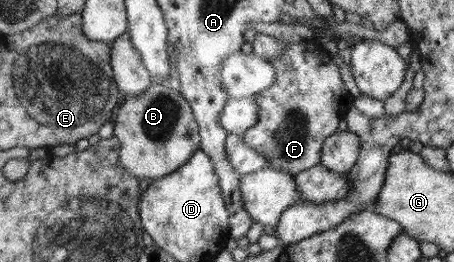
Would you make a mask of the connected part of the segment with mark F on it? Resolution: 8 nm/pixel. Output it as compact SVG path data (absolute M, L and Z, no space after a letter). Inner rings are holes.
M318 39L304 40L300 43L284 41L284 44L286 49L282 55L267 60L276 68L276 83L256 95L261 108L258 123L248 129L242 137L249 147L258 150L268 160L270 167L297 174L320 164L320 151L324 141L337 133L340 121L346 117L348 109L353 107L353 97L346 91L339 67L331 59L332 55L323 49Z

